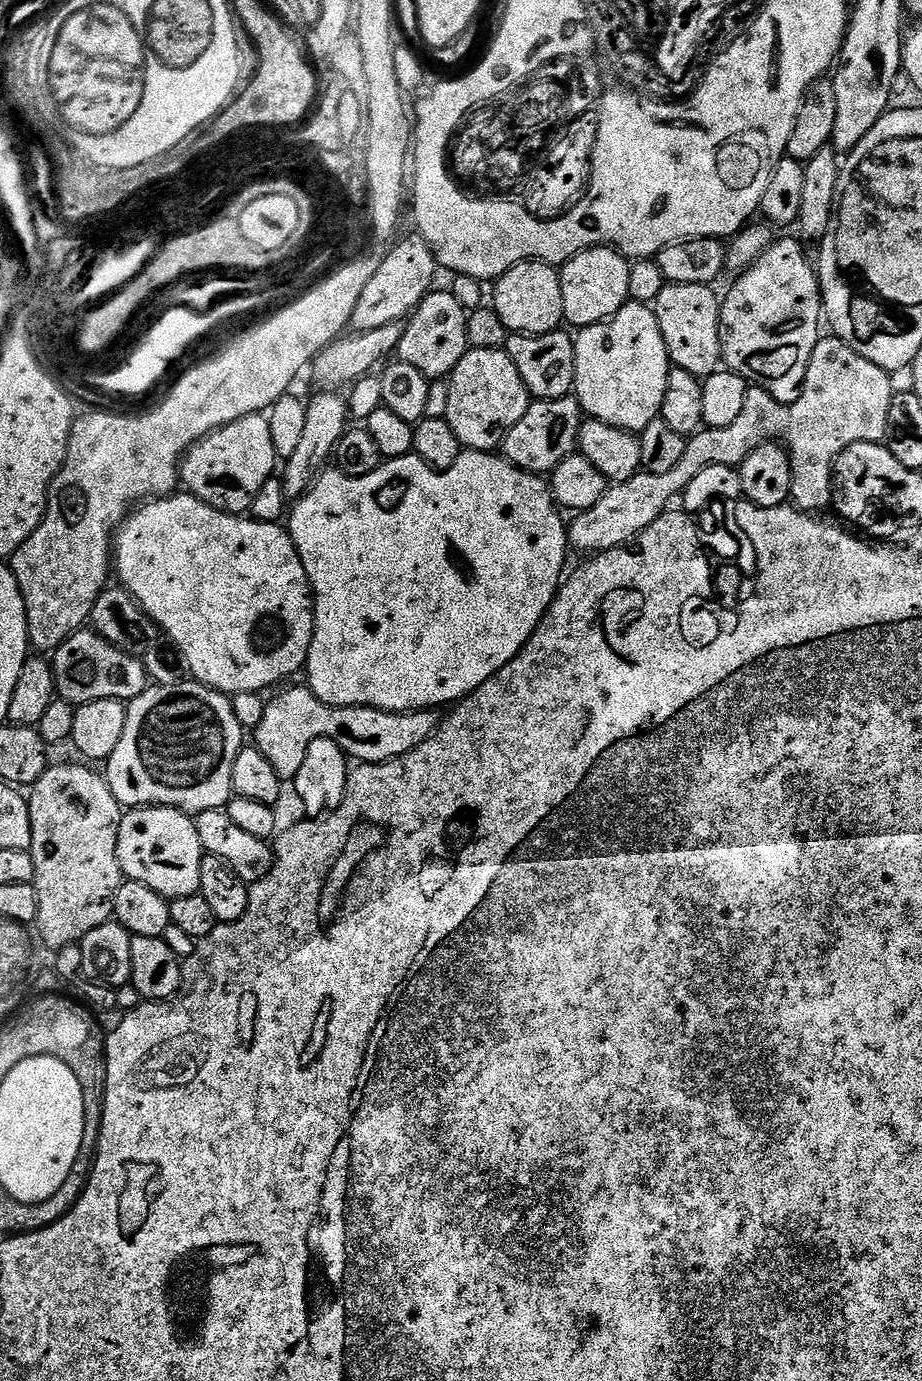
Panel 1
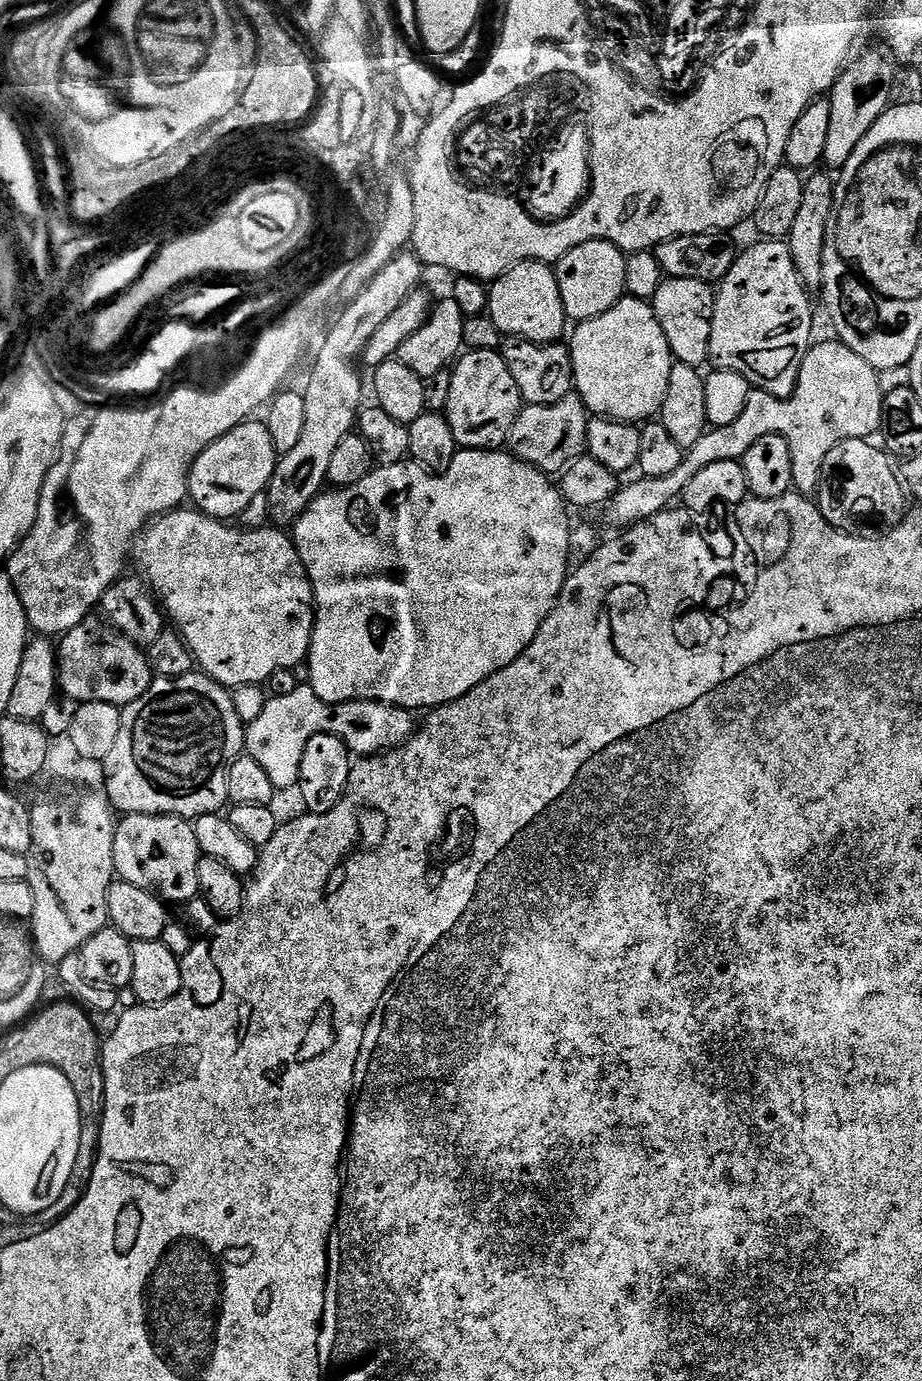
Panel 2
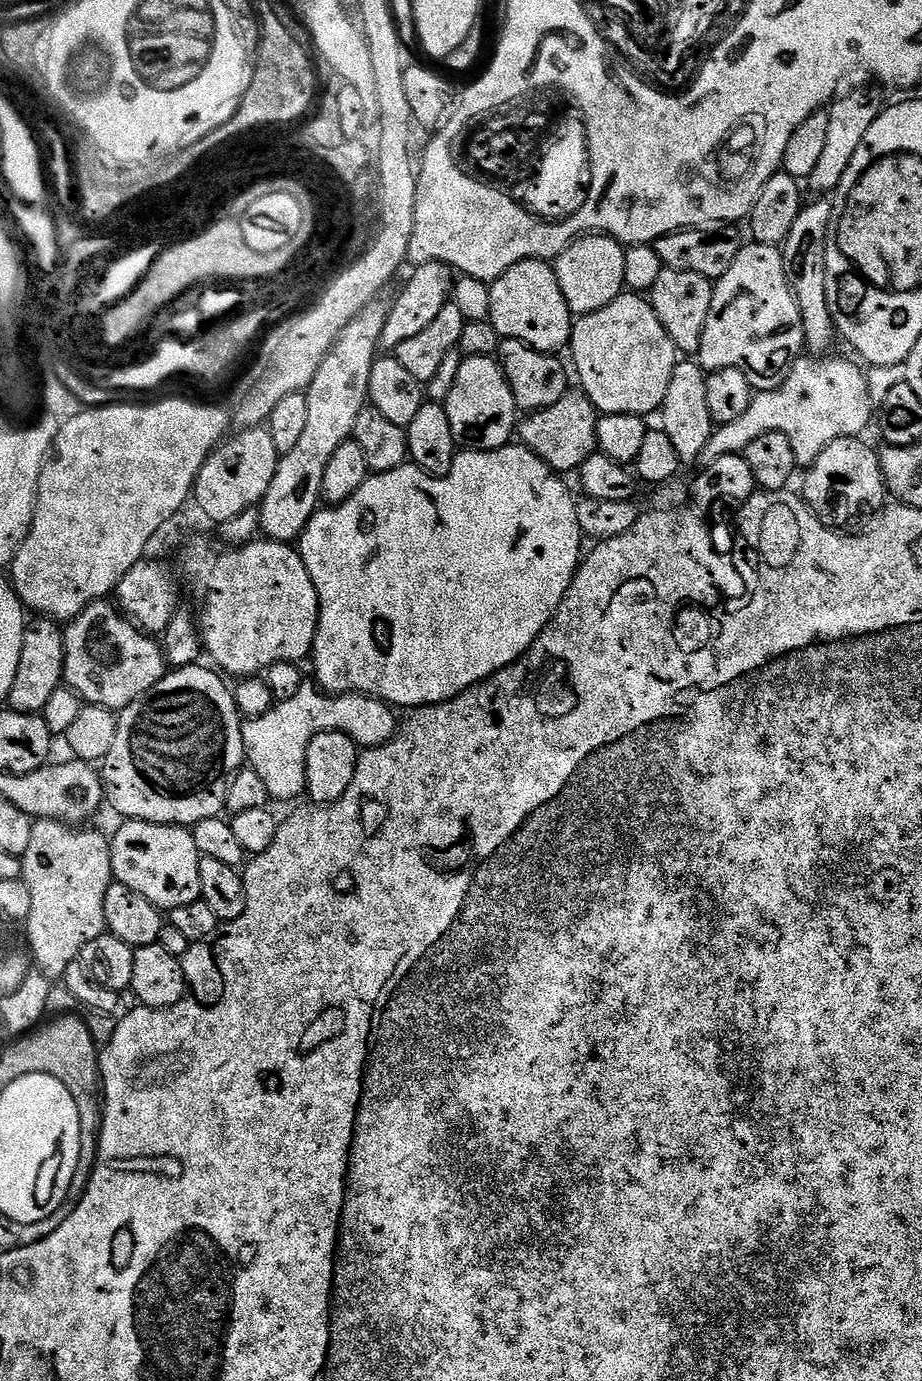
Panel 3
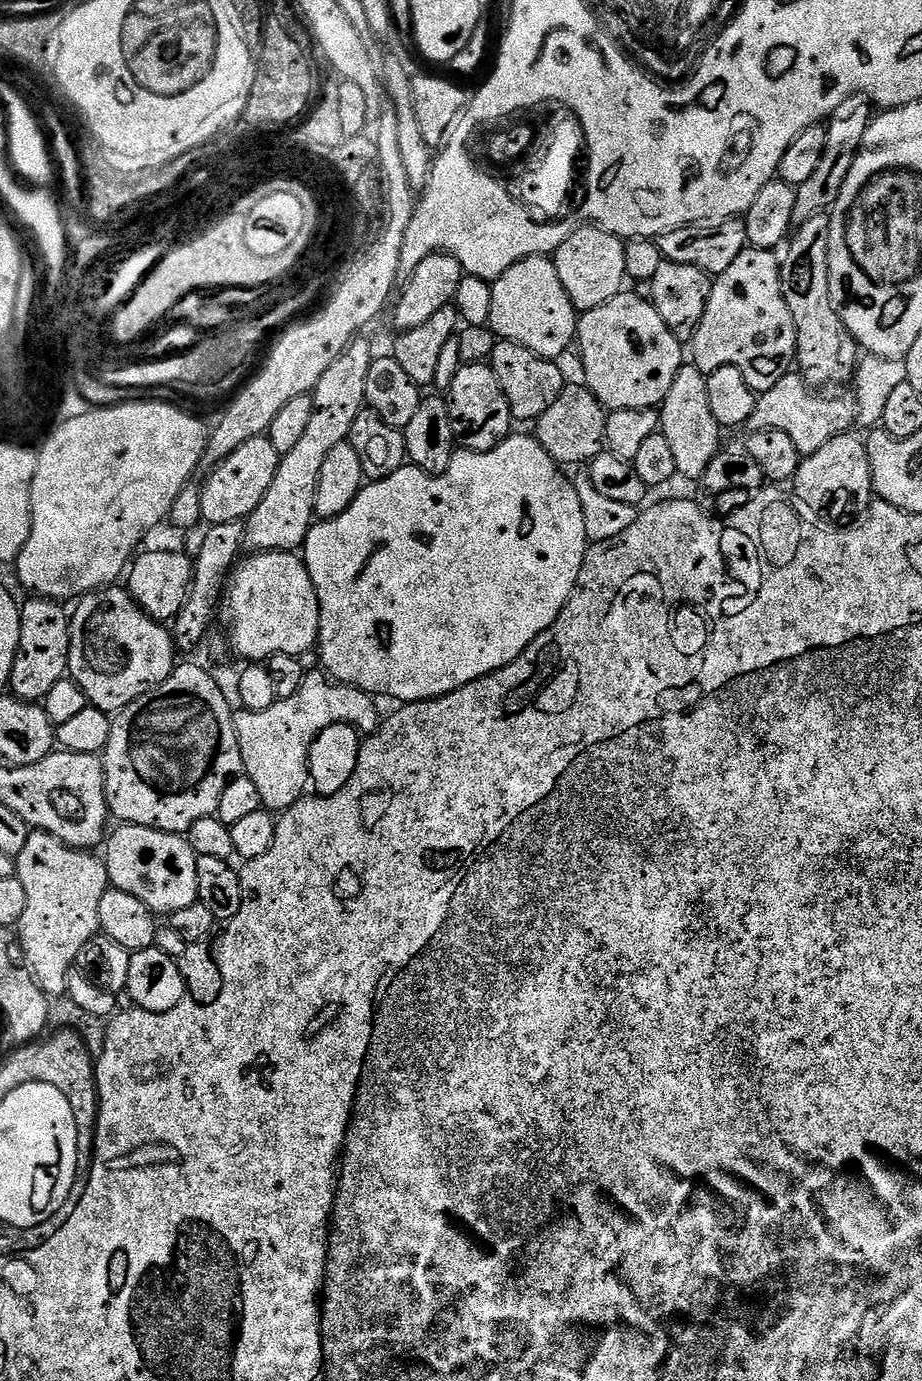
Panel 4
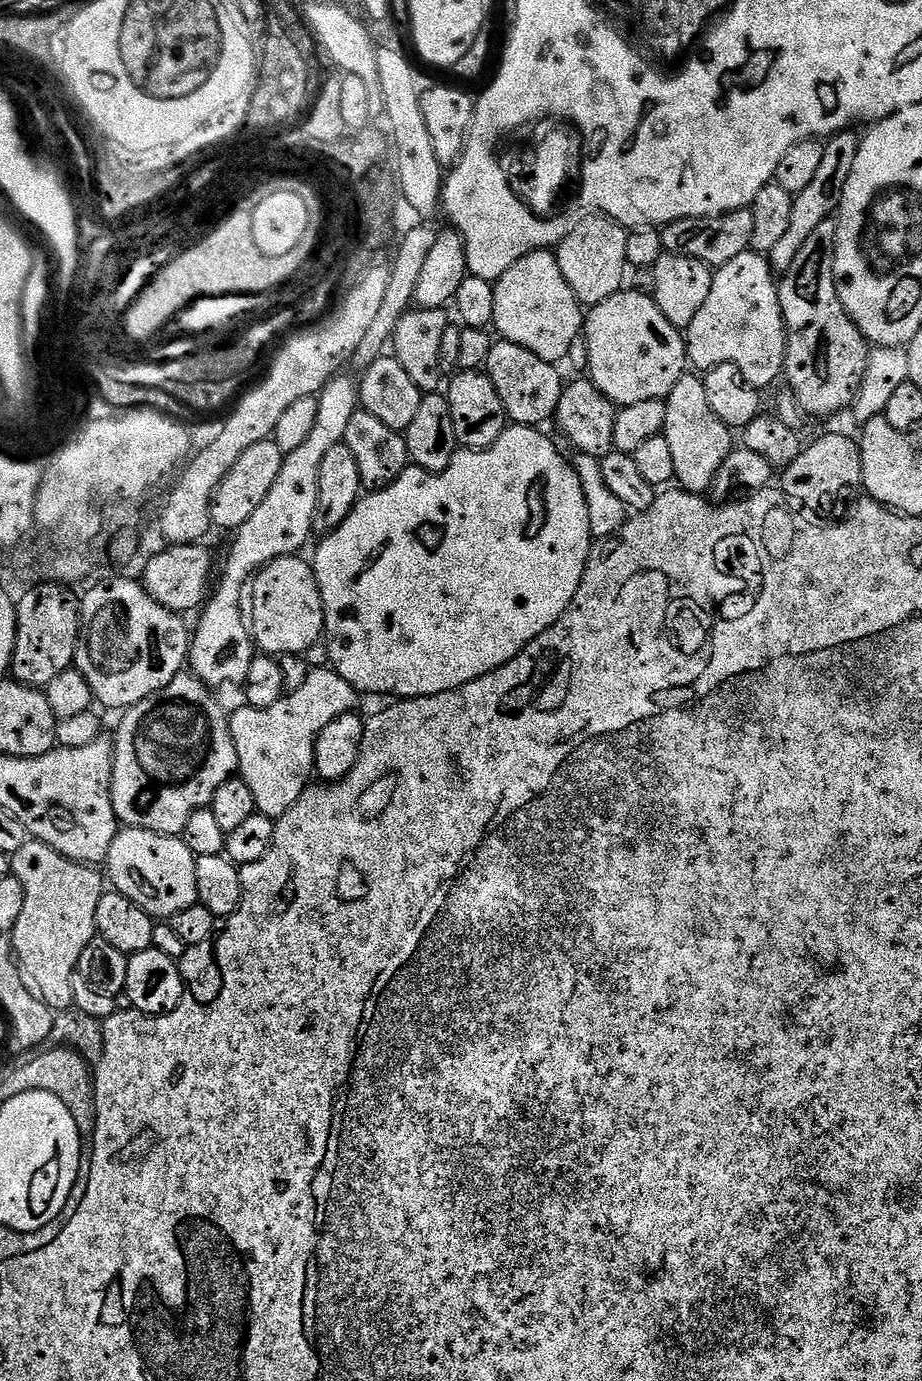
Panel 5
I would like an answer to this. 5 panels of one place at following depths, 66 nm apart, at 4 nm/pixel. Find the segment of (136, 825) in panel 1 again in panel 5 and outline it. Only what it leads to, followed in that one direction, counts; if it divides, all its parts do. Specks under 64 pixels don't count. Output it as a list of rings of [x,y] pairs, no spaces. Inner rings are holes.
[[[121,827],[114,838],[114,846],[110,846],[106,876],[115,891],[130,898],[130,902],[146,910],[149,916],[171,918],[198,903],[195,865],[196,857],[184,844],[183,839],[163,836],[150,830]]]

